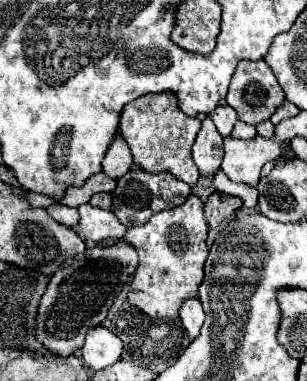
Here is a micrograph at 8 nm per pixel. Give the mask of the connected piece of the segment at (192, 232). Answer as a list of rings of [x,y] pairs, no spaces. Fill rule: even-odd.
[[[192,194],[184,202],[184,206],[154,214],[146,224],[128,230],[126,236],[122,238],[124,242],[130,242],[140,256],[140,264],[134,272],[134,282],[128,288],[128,302],[152,318],[178,318],[178,310],[182,302],[186,298],[198,298],[198,286],[204,278],[204,262],[208,258],[208,246],[206,246],[208,226],[204,220],[202,206],[204,202]]]

